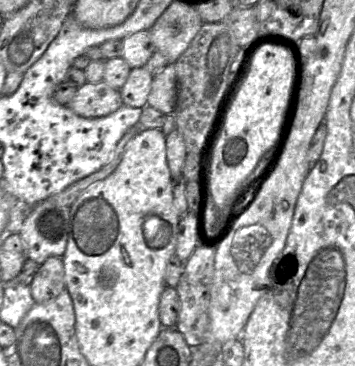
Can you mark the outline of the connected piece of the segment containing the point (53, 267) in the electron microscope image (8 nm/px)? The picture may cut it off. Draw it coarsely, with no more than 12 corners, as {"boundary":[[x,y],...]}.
{"boundary":[[61,257],[43,262],[29,285],[35,303],[65,289]]}

